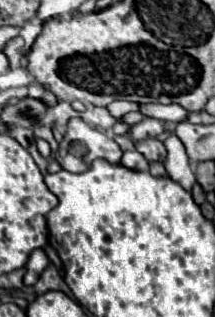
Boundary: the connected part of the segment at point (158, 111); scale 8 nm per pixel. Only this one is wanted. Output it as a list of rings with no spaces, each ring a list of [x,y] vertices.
[[[171,103],[171,105],[141,105],[141,113],[147,115],[147,117],[153,117],[153,119],[159,119],[159,121],[175,123],[175,125],[187,121],[187,111],[177,103]]]

